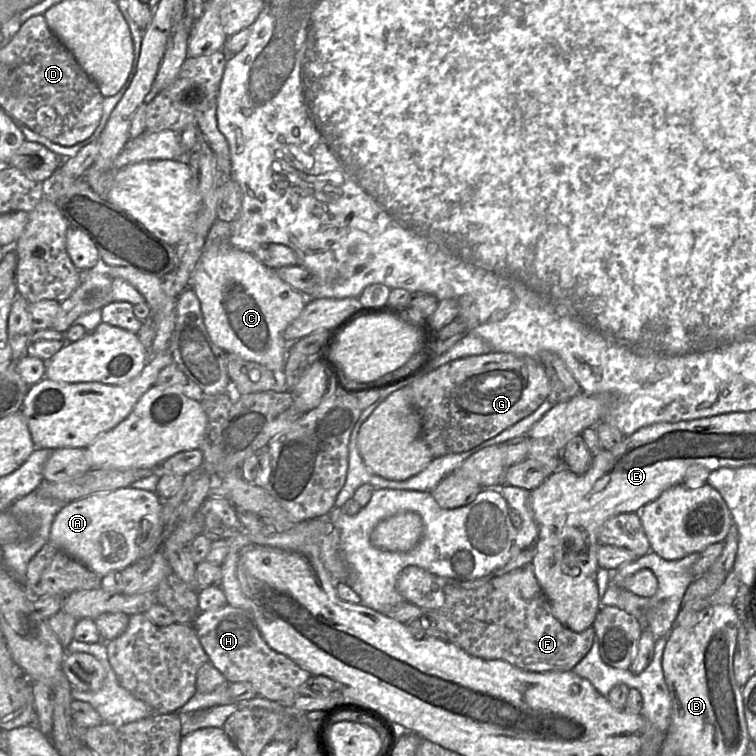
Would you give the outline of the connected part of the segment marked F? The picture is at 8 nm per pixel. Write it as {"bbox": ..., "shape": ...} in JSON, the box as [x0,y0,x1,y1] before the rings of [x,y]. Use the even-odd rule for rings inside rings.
{"bbox":[390,563,595,672],"shape":[[[531,563],[495,577],[479,588],[464,589],[460,586],[447,585],[444,593],[445,602],[439,609],[425,610],[404,601],[395,607],[390,615],[403,623],[424,614],[433,616],[439,628],[445,633],[446,641],[459,646],[468,654],[485,660],[501,659],[531,672],[570,671],[589,652],[595,640],[595,631],[592,626],[583,632],[574,632],[564,627],[554,617]]]}

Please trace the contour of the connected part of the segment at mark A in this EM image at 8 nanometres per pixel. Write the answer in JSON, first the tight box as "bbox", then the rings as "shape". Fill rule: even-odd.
{"bbox":[49,486,163,577],"shape":[[[131,486],[66,503],[51,526],[49,543],[100,577],[122,570],[162,546],[163,501],[156,492]]]}

